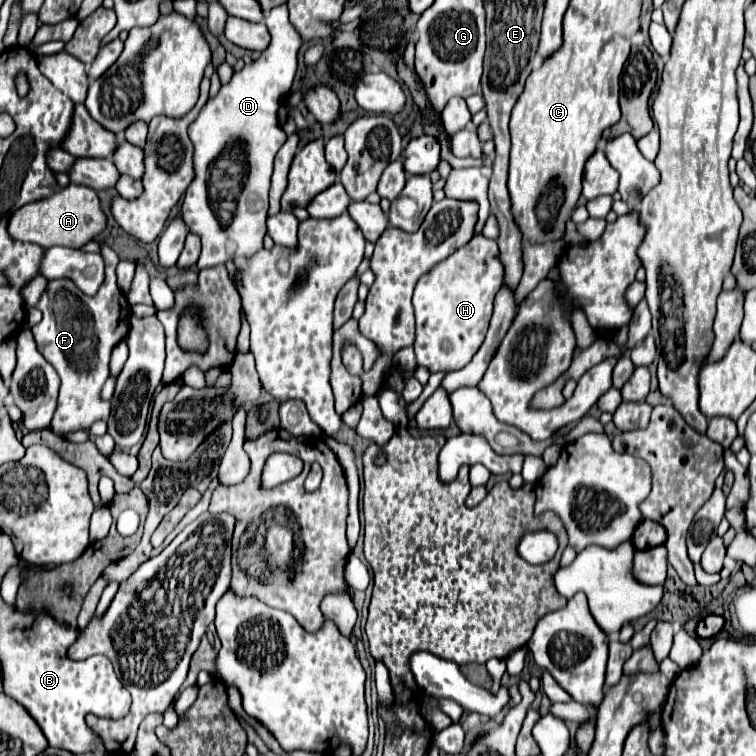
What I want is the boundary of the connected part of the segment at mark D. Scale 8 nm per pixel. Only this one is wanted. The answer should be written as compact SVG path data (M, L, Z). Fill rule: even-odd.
M276 6L268 12L266 28L270 32L268 50L240 72L234 72L232 80L204 104L198 118L188 128L194 144L194 180L186 190L180 214L186 218L190 232L202 238L202 254L196 264L200 270L204 266L224 264L236 254L250 258L256 250L262 250L272 162L286 142L286 132L278 122L278 108L288 98L296 74L296 54L304 44L288 20L286 6ZM234 146L238 146L236 158L230 154ZM232 162L242 162L246 166L236 168L230 166Z

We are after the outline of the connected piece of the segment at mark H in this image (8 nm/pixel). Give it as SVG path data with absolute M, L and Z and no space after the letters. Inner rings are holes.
M476 234L466 246L452 252L418 280L412 298L416 314L414 352L418 366L430 372L452 372L472 360L484 342L492 316L492 302L502 288L502 276L504 268L500 266L496 240Z

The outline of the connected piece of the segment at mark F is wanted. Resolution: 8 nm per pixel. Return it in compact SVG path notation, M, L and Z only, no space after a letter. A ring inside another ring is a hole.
M100 242L100 254L104 258L104 282L96 296L86 296L72 280L48 282L36 308L42 312L40 324L32 326L34 340L40 354L56 368L62 378L58 408L52 418L52 430L66 434L74 430L88 430L92 422L106 420L110 402L100 400L100 390L108 378L108 362L112 348L128 334L130 308L126 296L116 284L116 264L120 262L116 252Z

